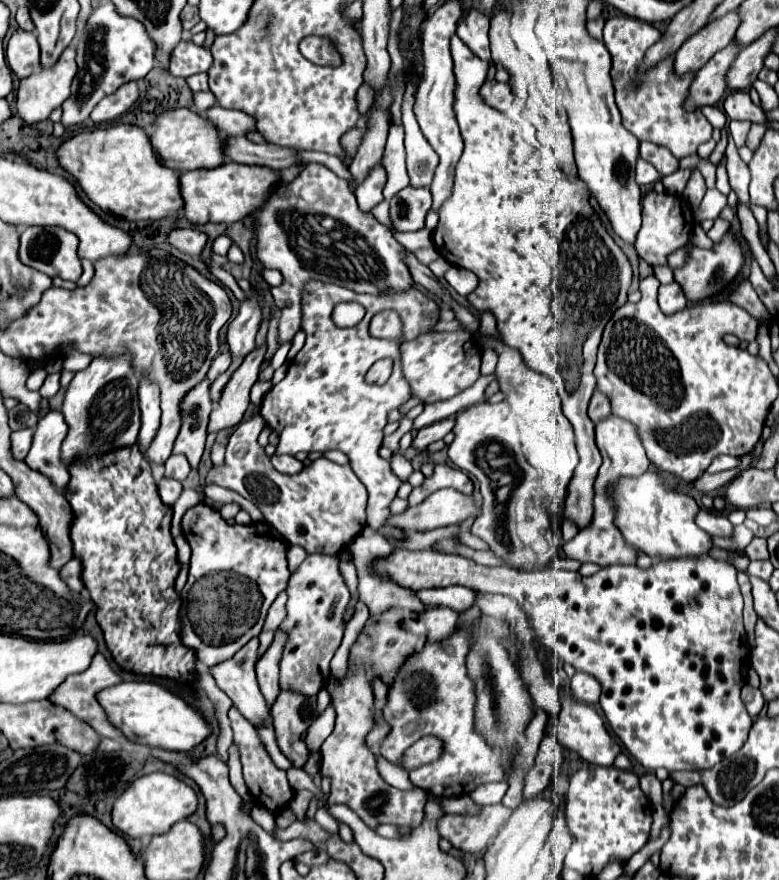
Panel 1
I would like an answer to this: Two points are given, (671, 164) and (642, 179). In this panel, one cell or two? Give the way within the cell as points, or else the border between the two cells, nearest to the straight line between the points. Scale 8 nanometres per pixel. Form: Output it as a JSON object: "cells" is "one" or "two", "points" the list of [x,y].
{"cells":"two","points":[[640,158],[651,163],[662,176]]}

